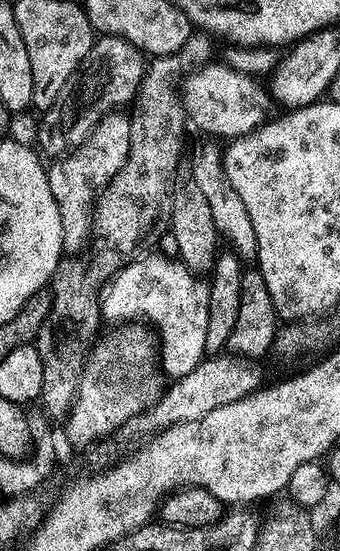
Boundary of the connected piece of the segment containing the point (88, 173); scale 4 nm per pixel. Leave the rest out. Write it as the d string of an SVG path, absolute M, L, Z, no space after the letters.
M124 113L101 117L81 147L67 152L61 163L47 168L50 193L54 193L54 205L58 205L58 217L62 217L62 245L65 252L76 253L85 246L92 230L92 213L98 192L120 172L121 164L112 163L111 155L115 151L123 152L127 148L132 124L127 114L120 114Z

